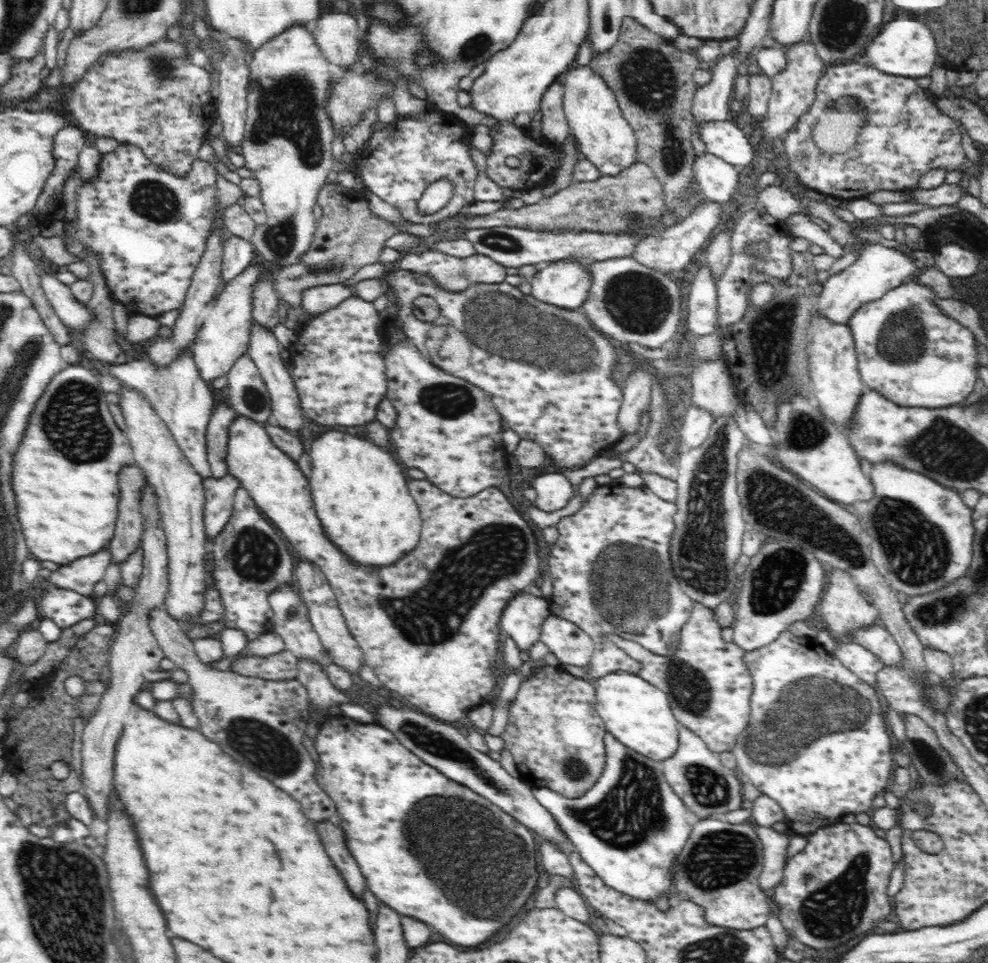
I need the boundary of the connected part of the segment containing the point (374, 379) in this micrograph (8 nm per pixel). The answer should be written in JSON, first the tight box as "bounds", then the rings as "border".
{"bounds":[289,295,387,427],"border":[[[354,295],[347,300],[344,300],[337,308],[330,310],[328,313],[310,318],[298,331],[298,341],[289,349],[293,362],[291,364],[290,373],[293,383],[296,385],[298,395],[300,395],[301,406],[304,413],[308,414],[308,416],[318,424],[323,424],[324,426],[358,427],[362,424],[368,425],[372,420],[376,419],[378,406],[387,394],[387,374],[384,363],[385,352],[384,348],[381,348],[382,338],[380,338],[380,332],[378,332],[378,322],[380,322],[378,316],[379,313],[374,309],[372,303],[362,301],[357,295]]]}

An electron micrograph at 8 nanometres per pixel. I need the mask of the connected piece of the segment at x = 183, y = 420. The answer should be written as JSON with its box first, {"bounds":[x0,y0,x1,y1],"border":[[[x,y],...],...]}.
{"bounds":[89,344,214,480],"border":[[[188,344],[167,365],[158,365],[148,356],[139,356],[131,361],[123,358],[116,361],[103,361],[92,358],[92,356],[89,357],[94,365],[94,371],[100,376],[102,374],[103,376],[112,376],[146,395],[159,419],[166,423],[167,430],[170,430],[171,436],[178,443],[178,448],[182,450],[184,458],[205,480],[212,477],[204,434],[206,434],[209,420],[213,416],[214,396],[212,396],[212,390],[199,376],[197,366],[191,360],[193,357],[191,351],[192,345]]]}

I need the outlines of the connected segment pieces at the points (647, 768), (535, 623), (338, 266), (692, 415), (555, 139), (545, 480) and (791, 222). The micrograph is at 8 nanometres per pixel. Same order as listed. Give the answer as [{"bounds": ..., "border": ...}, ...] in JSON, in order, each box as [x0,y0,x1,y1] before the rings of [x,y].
[{"bounds":[534,732,690,902],"border":[[[610,732],[605,734],[606,762],[603,774],[581,798],[567,798],[548,788],[534,787],[537,801],[550,812],[558,827],[565,834],[571,846],[576,846],[577,854],[589,864],[595,874],[607,887],[622,892],[642,902],[651,902],[670,888],[670,872],[676,863],[676,856],[686,846],[690,838],[690,822],[686,820],[686,806],[674,794],[674,790],[663,776],[663,764],[651,760],[643,754],[631,751],[618,742]]]},{"bounds":[499,590,553,648],"border":[[[522,590],[502,611],[499,626],[518,642],[520,648],[528,648],[540,639],[542,622],[550,614],[553,612],[547,606],[546,597]]]},{"bounds":[275,181,402,308],"border":[[[334,181],[324,185],[317,198],[323,217],[313,234],[312,243],[302,258],[295,260],[278,274],[275,289],[280,300],[299,308],[302,294],[310,288],[334,285],[350,280],[362,268],[380,263],[380,252],[386,240],[394,234],[402,234],[402,227],[390,219],[382,219],[370,211],[370,201],[355,188]]]},{"bounds":[676,406,716,453],"border":[[[691,406],[681,422],[683,423],[676,424],[681,429],[678,453],[701,445],[710,434],[710,428],[716,419],[712,419],[711,413],[703,411],[703,408]]]},{"bounds":[540,81,571,148],"border":[[[558,81],[545,90],[541,100],[540,110],[543,113],[542,136],[554,146],[561,148],[566,136],[571,133],[565,112],[563,98],[565,88],[563,81]]]},{"bounds":[532,472,572,512],"border":[[[546,472],[543,475],[533,478],[534,490],[537,497],[532,506],[542,510],[542,512],[556,512],[564,508],[572,497],[572,487],[570,482],[562,473]]]},{"bounds":[784,212,848,258],"border":[[[806,212],[793,213],[784,223],[794,237],[805,238],[812,242],[812,245],[817,244],[825,248],[826,254],[832,255],[834,258],[839,258],[848,251],[842,248],[838,241],[833,240],[833,237],[826,231],[821,229]]]}]

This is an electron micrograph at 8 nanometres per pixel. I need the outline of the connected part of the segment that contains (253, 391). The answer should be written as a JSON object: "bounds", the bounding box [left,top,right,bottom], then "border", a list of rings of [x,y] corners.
{"bounds":[226,356,272,424],"border":[[[240,356],[226,376],[228,400],[237,414],[261,424],[271,423],[272,399],[252,357]]]}

